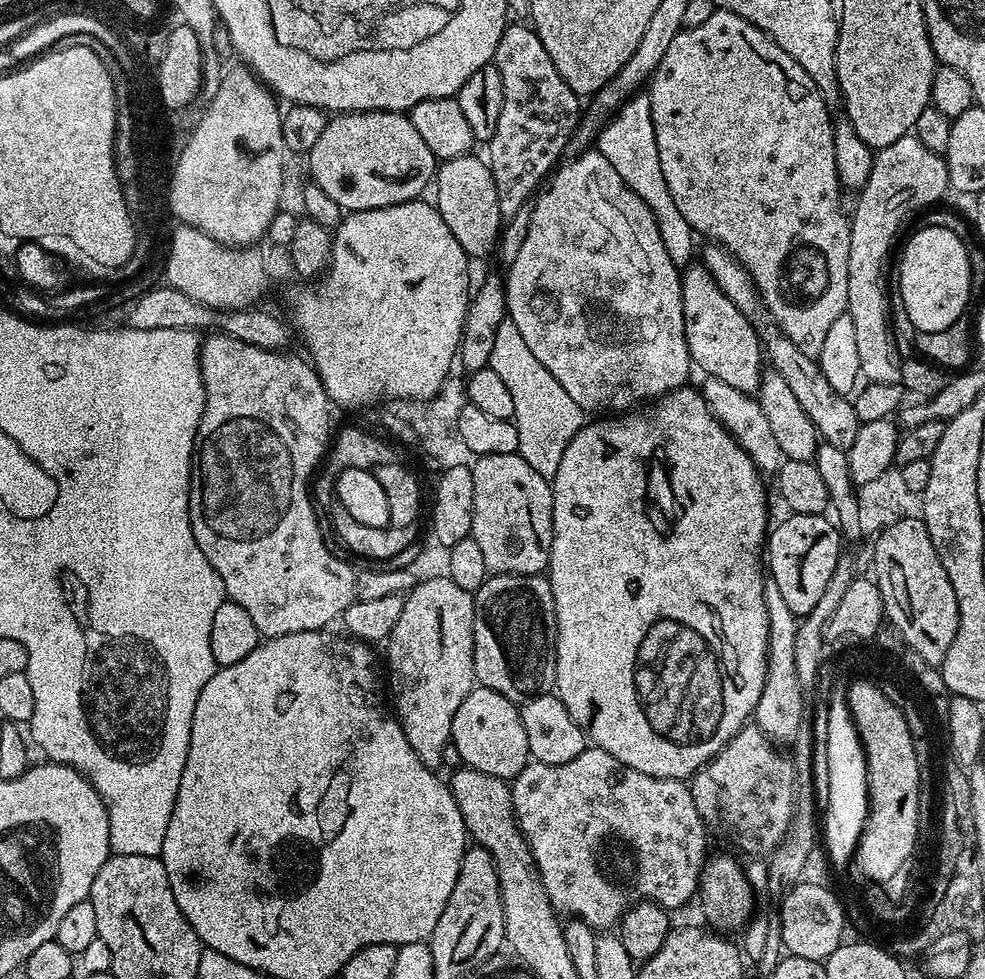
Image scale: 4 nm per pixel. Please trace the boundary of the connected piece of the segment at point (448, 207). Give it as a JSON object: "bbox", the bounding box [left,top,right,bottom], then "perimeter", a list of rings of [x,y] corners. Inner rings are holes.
{"bbox":[434,154,502,258],"perimeter":[[[476,154],[454,156],[437,167],[434,177],[434,203],[442,214],[442,222],[450,226],[450,234],[458,238],[465,256],[475,258],[490,253],[501,238],[502,217],[498,210],[498,190],[494,186],[492,169]]]}

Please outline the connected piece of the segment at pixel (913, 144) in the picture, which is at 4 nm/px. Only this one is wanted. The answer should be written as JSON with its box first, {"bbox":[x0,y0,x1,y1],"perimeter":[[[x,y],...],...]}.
{"bbox":[847,134,950,384],"perimeter":[[[909,134],[898,138],[898,142],[894,142],[890,146],[879,149],[875,153],[874,161],[872,163],[872,172],[869,175],[867,183],[859,191],[860,201],[856,204],[856,213],[851,213],[850,223],[852,225],[852,233],[850,234],[850,258],[848,259],[848,306],[847,312],[854,318],[854,331],[857,333],[858,337],[858,358],[860,359],[860,374],[865,381],[877,384],[878,382],[886,382],[887,384],[900,384],[900,366],[902,363],[902,355],[896,349],[896,340],[892,337],[892,324],[888,321],[888,280],[884,277],[884,271],[888,268],[888,255],[892,252],[892,243],[896,240],[896,235],[900,232],[900,227],[904,224],[904,219],[907,216],[912,216],[915,214],[919,208],[927,209],[929,206],[927,204],[932,204],[935,200],[940,200],[944,196],[944,191],[949,191],[950,183],[948,179],[948,162],[947,159],[941,153],[930,150],[920,141],[919,137],[915,134]]]}

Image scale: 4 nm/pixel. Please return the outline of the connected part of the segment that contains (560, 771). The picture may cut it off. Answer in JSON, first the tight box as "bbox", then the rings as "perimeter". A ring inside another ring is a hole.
{"bbox":[511,746,709,930],"perimeter":[[[588,746],[570,762],[530,762],[511,785],[516,820],[528,839],[536,869],[557,913],[569,912],[569,917],[585,920],[593,929],[608,930],[633,902],[650,900],[671,910],[688,902],[700,887],[700,873],[706,863],[704,847],[709,837],[694,806],[692,789],[685,781],[642,774],[606,750]]]}

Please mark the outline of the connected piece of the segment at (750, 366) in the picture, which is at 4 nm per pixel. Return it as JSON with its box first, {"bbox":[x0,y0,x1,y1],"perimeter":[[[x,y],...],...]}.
{"bbox":[682,262,762,393],"perimeter":[[[692,262],[683,269],[682,302],[684,303],[684,333],[688,352],[697,369],[708,372],[709,377],[730,382],[734,390],[755,393],[760,387],[762,371],[762,340],[752,327],[753,321],[747,320],[738,310],[731,298],[718,286],[703,263]]]}

